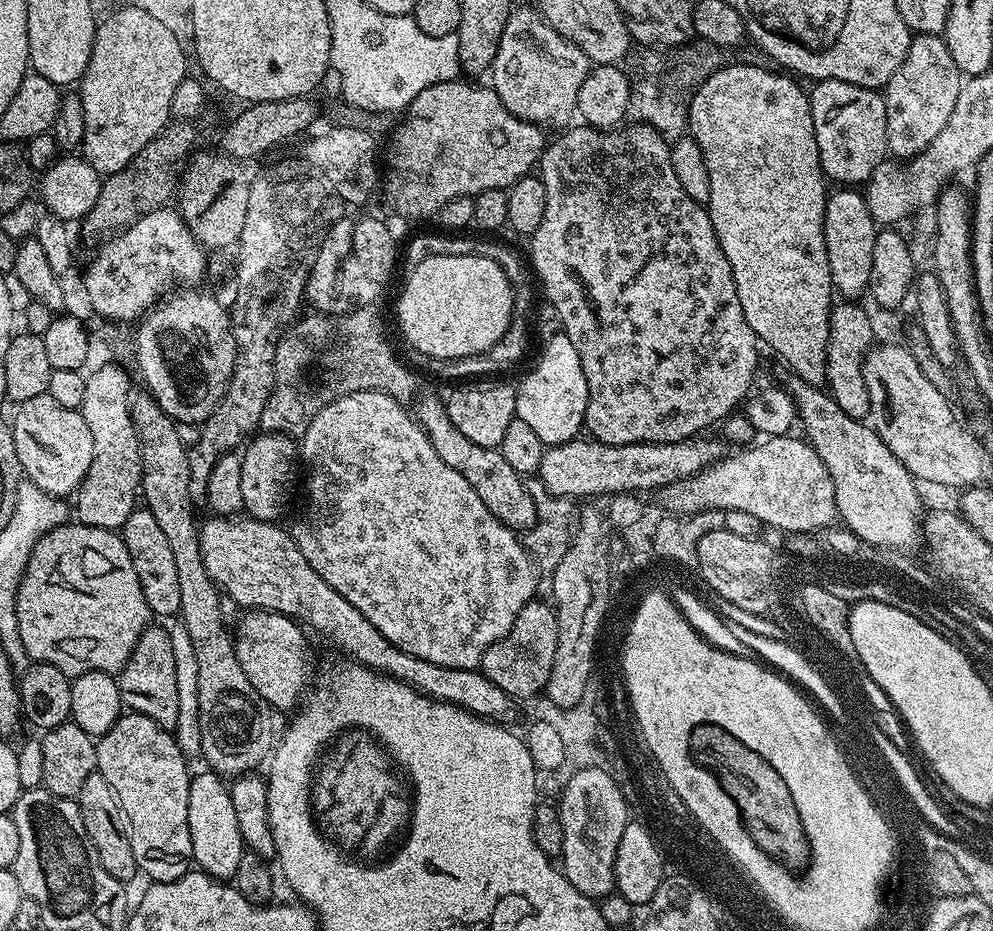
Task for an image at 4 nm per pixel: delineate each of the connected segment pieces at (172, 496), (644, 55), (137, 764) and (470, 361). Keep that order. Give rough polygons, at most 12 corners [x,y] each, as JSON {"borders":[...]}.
{"borders":[[[133,391],[140,492],[170,542],[198,665],[200,754],[255,771],[274,710],[238,665],[200,549],[188,448]],[[717,44],[633,47],[628,116],[669,142],[722,67]],[[133,711],[96,740],[137,869],[194,864],[190,771],[169,729]],[[490,249],[516,298],[510,326],[490,350],[437,360],[444,380],[492,378],[524,356],[532,320],[532,284],[520,256]]]}

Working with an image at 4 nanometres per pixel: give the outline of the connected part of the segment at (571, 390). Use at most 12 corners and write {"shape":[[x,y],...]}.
{"shape":[[563,334],[516,389],[516,419],[545,446],[577,439],[586,374]]}

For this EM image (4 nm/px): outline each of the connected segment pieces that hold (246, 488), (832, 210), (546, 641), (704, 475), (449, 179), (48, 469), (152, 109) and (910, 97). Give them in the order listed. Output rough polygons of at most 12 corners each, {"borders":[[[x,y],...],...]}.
{"borders":[[[280,432],[247,441],[243,511],[279,521],[292,496],[297,441]],[[855,187],[824,207],[832,287],[868,292],[878,225]],[[540,598],[479,671],[517,702],[543,684],[558,651],[558,618]],[[767,437],[659,491],[666,512],[740,510],[811,529],[837,517],[821,458]],[[490,86],[422,90],[382,192],[402,216],[506,190],[545,131]],[[46,394],[16,404],[21,473],[71,497],[94,458],[86,418]],[[144,11],[97,23],[82,155],[122,170],[172,115],[185,45]],[[913,35],[882,89],[893,157],[942,134],[962,73],[943,35]]]}

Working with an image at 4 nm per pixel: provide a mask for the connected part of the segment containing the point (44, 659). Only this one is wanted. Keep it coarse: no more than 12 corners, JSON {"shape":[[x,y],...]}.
{"shape":[[65,522],[16,595],[24,655],[119,673],[150,613],[123,535]]}

